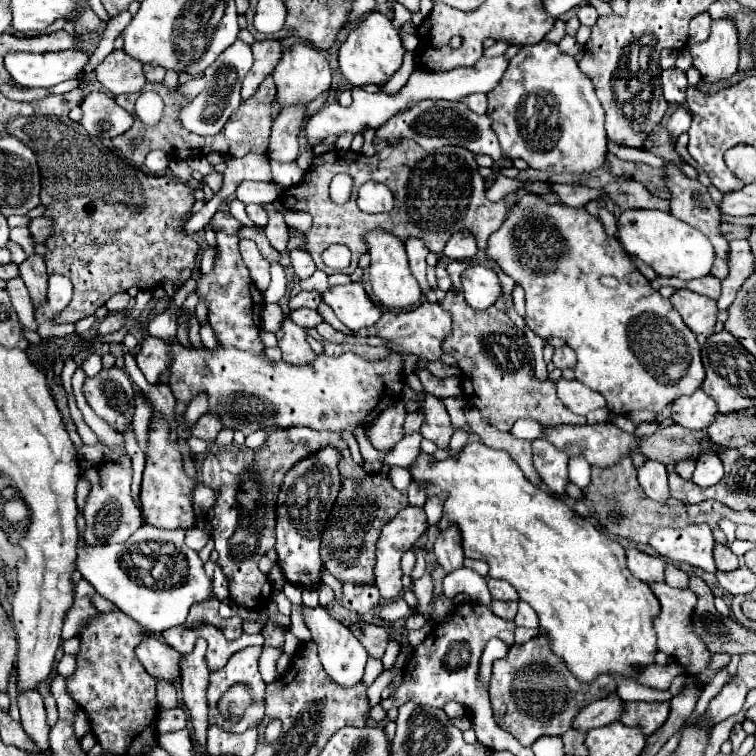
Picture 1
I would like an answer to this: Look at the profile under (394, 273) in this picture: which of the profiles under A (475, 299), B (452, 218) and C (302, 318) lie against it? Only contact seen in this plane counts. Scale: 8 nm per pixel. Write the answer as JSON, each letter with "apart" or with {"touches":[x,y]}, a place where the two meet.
{"A":"apart","B":{"touches":[383,231]},"C":"apart"}

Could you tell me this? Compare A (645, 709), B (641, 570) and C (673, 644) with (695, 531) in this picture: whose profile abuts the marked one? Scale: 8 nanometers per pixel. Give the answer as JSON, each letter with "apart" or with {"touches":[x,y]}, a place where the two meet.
{"A":"apart","B":{"touches":[663,557]},"C":"apart"}

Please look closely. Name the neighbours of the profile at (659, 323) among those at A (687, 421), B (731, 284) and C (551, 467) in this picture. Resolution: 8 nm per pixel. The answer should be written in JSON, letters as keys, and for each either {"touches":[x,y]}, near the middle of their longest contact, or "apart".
{"A":{"touches":[684,394]},"B":"apart","C":"apart"}

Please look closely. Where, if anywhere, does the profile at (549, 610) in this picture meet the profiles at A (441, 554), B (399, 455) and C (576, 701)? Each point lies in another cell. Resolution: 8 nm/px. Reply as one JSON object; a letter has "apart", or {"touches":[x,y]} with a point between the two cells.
{"A":{"touches":[459,535]},"B":{"touches":[414,459]},"C":{"touches":[567,666]}}

